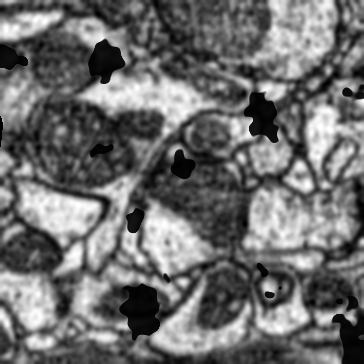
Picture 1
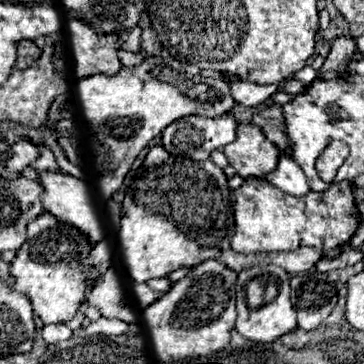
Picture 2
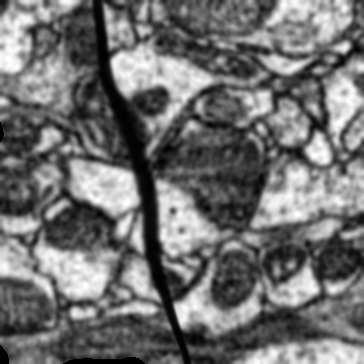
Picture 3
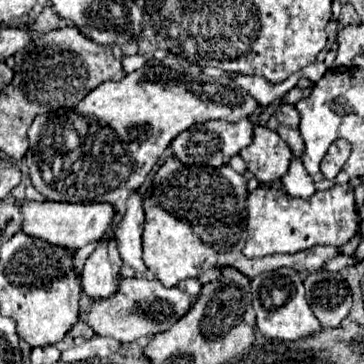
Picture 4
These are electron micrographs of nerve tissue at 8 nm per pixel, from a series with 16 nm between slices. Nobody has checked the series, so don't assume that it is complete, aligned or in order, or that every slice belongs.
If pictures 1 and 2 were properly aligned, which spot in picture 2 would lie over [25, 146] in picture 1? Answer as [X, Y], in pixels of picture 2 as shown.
[43, 136]

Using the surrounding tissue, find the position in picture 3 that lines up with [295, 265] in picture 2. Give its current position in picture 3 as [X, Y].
[316, 235]

